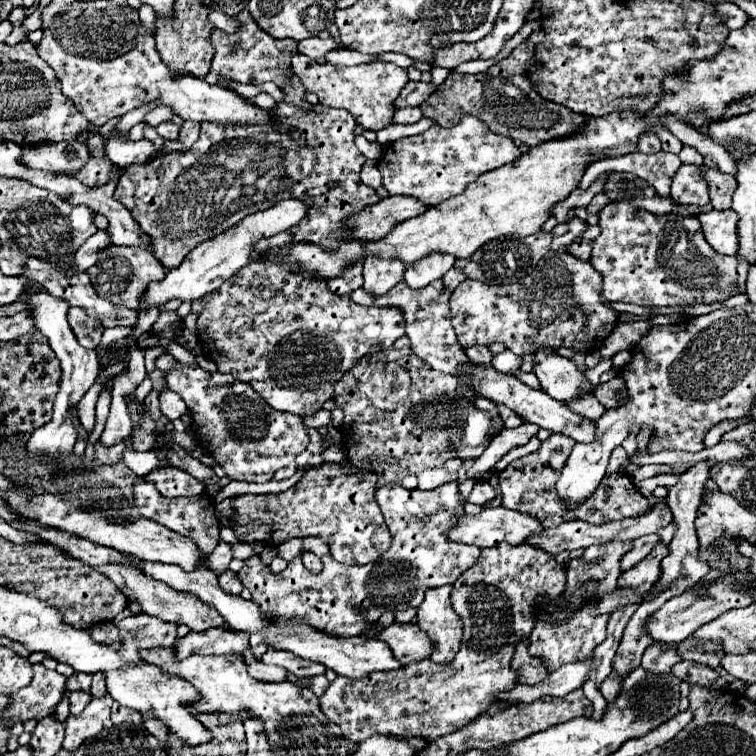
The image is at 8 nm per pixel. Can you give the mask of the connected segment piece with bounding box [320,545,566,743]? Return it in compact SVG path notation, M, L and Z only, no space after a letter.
M498 545L498 547L492 547L492 549L482 549L482 555L478 557L478 561L454 583L454 589L452 589L452 607L454 607L454 611L460 615L460 619L464 621L464 639L462 639L462 647L460 647L460 653L454 657L454 661L450 663L450 665L438 665L438 663L432 663L432 661L420 661L420 663L410 663L410 665L406 665L406 667L402 667L402 669L398 669L396 673L372 673L370 677L364 677L362 681L350 681L348 677L336 677L332 683L330 683L330 687L324 691L324 695L320 697L320 705L322 705L322 713L330 719L330 721L334 721L336 725L340 725L340 727L346 727L346 739L350 739L350 741L354 741L354 743L360 743L360 741L364 741L366 737L372 737L374 733L392 733L392 735L398 735L398 733L402 733L402 725L398 723L396 725L396 721L398 719L402 719L402 717L406 717L406 715L422 715L422 713L428 713L428 711L434 711L434 709L442 709L442 735L446 735L446 733L452 733L454 729L460 729L462 725L468 725L470 721L474 721L474 717L480 717L482 713L486 713L488 711L488 707L496 701L496 695L498 693L502 693L502 691L508 691L508 689L512 689L516 683L518 683L518 673L516 671L512 671L512 667L510 667L510 659L512 659L512 655L514 655L514 649L516 649L516 643L526 635L524 631L530 631L530 627L532 627L532 603L538 599L538 597L542 597L542 599L556 599L560 593L564 593L564 589L566 589L566 569L562 567L562 565L558 565L556 563L556 559L552 557L552 555L548 555L546 551L542 551L542 549L534 549L534 547L530 547L530 545Z

